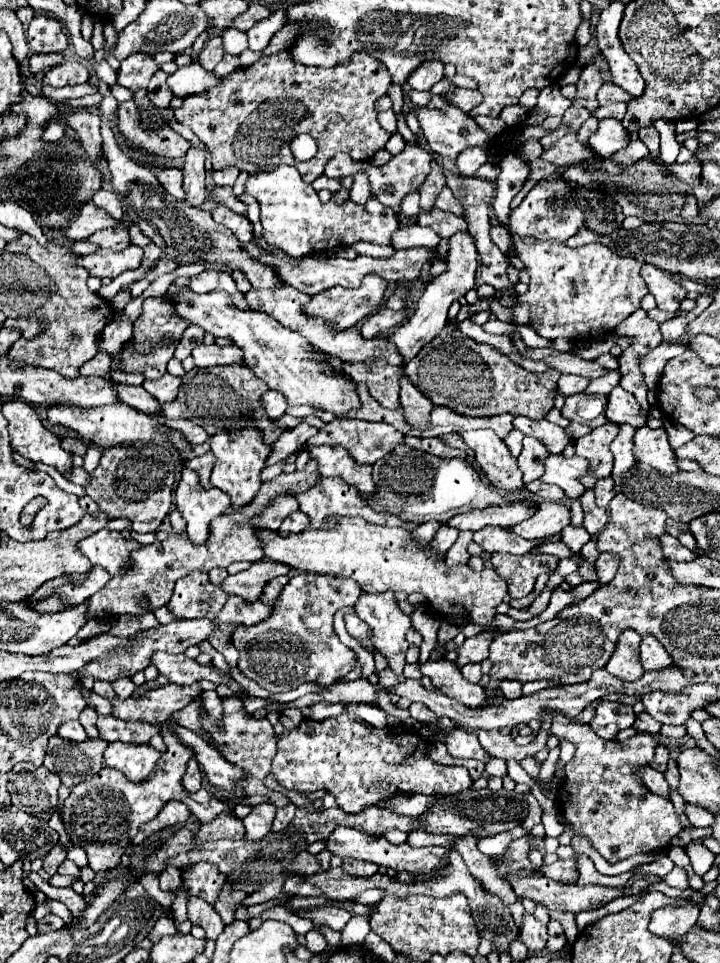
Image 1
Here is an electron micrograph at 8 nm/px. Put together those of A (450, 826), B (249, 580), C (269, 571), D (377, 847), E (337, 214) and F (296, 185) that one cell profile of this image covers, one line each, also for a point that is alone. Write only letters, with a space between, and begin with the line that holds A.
A
B C
D
E F

